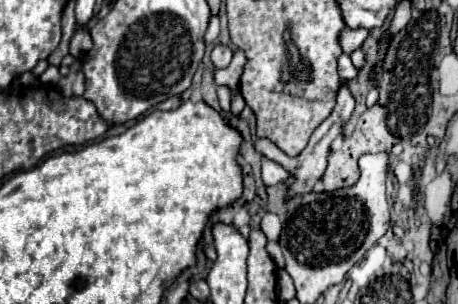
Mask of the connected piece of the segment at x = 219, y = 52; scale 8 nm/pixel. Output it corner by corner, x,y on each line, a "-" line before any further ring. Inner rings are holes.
216,45
216,47
212,49
210,59
212,59
214,69
224,69
224,67
228,67
230,61
232,61
232,51
230,51
226,45

